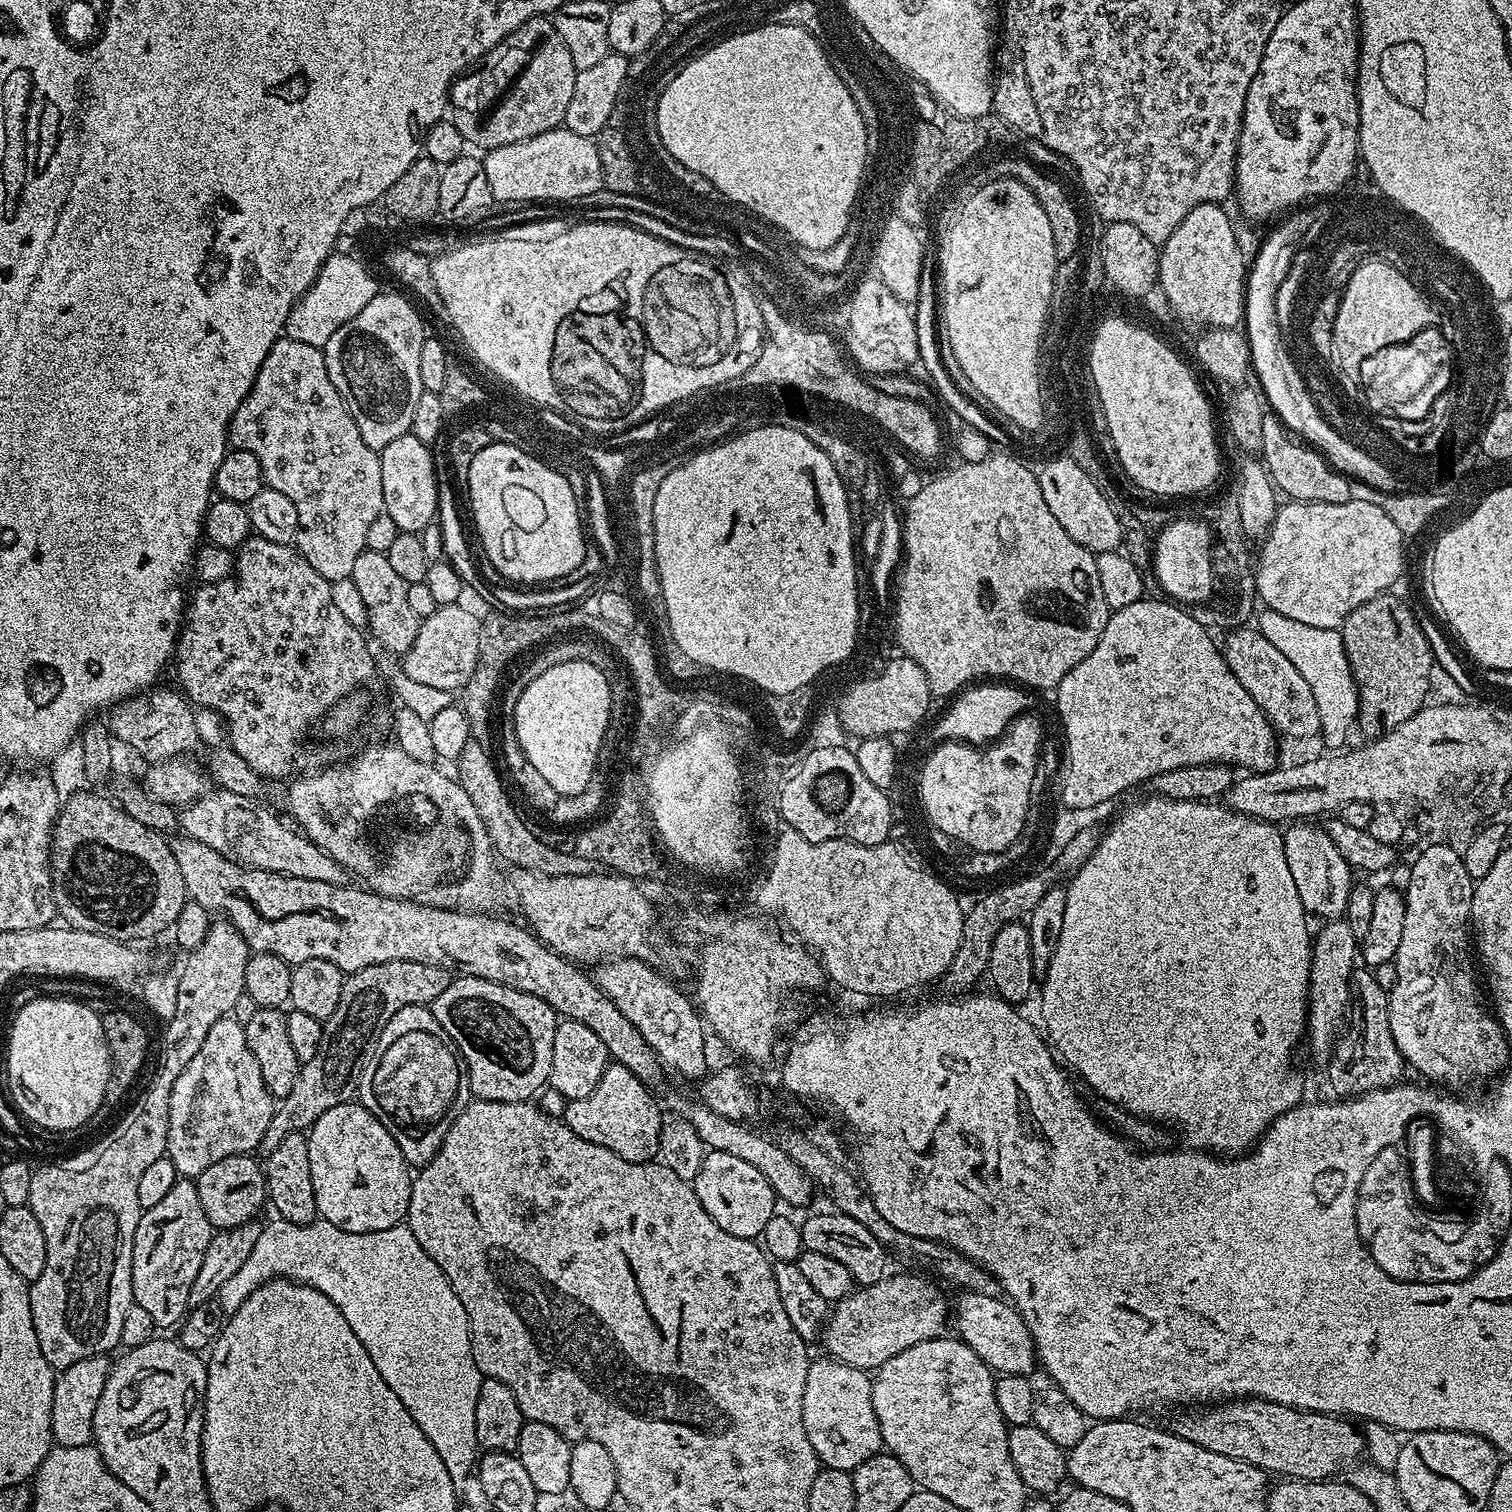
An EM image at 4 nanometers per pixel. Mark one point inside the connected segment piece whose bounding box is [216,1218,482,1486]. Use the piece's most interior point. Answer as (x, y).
(397, 1300)

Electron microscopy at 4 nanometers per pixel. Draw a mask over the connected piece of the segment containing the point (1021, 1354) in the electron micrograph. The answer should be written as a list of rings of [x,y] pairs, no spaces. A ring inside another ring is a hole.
[[[961,1291],[959,1295],[960,1297],[954,1300],[955,1335],[963,1340],[966,1346],[970,1346],[970,1350],[974,1350],[974,1354],[978,1354],[978,1358],[982,1358],[982,1362],[986,1362],[986,1366],[991,1368],[993,1373],[1005,1376],[1031,1377],[1032,1371],[1038,1368],[1038,1357],[1032,1335],[1026,1326],[1026,1322],[1020,1317],[1020,1311],[1007,1299],[1000,1296],[987,1296],[986,1294],[966,1291]]]

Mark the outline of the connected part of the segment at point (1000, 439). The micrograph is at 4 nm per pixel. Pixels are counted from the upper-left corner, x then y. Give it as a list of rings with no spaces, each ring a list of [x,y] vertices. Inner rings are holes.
[[[925,255],[924,265],[922,266],[922,274],[918,278],[918,298],[914,305],[914,315],[916,317],[916,333],[918,334],[918,346],[920,347],[919,367],[924,367],[926,375],[932,379],[932,384],[936,387],[938,395],[944,399],[944,404],[969,428],[978,430],[978,434],[982,434],[992,444],[993,449],[1004,450],[1007,444],[1010,444],[1010,437],[1004,432],[999,423],[990,415],[987,416],[981,405],[967,391],[956,385],[954,377],[948,373],[948,368],[944,365],[944,356],[940,353],[940,344],[942,348],[942,336],[938,331],[938,260],[935,255]]]

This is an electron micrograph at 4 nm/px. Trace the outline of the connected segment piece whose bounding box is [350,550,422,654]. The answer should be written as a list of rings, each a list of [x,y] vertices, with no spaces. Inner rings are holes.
[[[367,550],[358,554],[350,579],[362,593],[362,602],[366,602],[367,631],[370,636],[372,632],[371,639],[376,639],[388,652],[408,652],[414,646],[422,620],[414,614],[414,610],[410,610],[410,602],[406,599],[409,584],[390,567],[390,558],[385,553]]]

